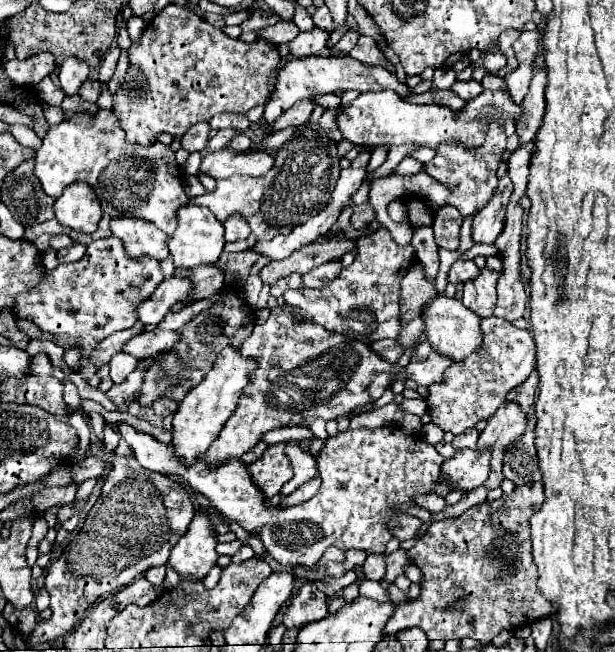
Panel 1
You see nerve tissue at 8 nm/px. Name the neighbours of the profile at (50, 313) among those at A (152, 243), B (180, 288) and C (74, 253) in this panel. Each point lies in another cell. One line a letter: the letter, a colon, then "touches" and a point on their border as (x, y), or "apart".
A: touches (130, 255)
B: touches (146, 299)
C: touches (77, 260)

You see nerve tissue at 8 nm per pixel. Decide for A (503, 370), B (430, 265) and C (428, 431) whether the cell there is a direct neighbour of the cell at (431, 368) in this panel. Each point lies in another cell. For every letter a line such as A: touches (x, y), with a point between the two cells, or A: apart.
A: touches (444, 376)
B: apart
C: apart

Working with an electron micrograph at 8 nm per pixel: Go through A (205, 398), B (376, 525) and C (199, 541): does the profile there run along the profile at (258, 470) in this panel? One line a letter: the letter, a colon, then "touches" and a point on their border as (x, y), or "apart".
A: apart
B: touches (256, 483)
C: apart

